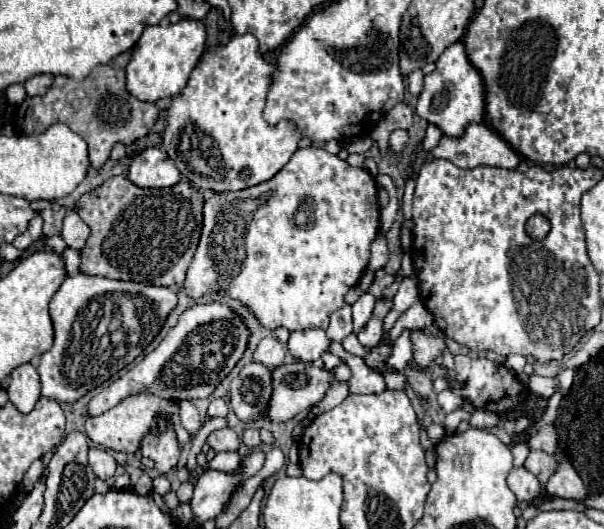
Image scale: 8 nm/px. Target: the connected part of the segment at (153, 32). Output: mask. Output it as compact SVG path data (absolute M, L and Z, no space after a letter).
M180 19L178 23L160 23L146 27L134 47L130 65L126 67L126 89L140 101L158 101L178 95L202 57L206 47L206 25L200 19Z

